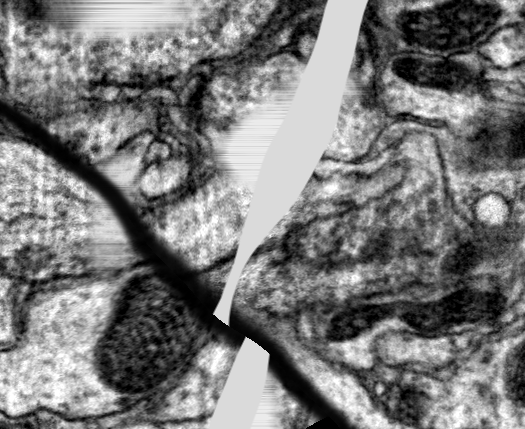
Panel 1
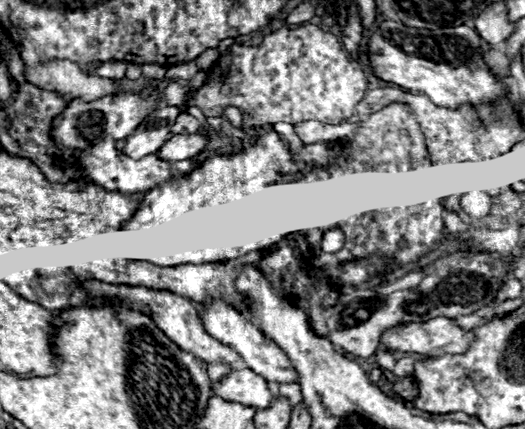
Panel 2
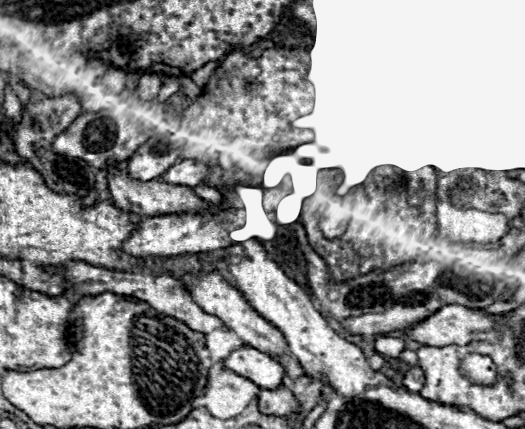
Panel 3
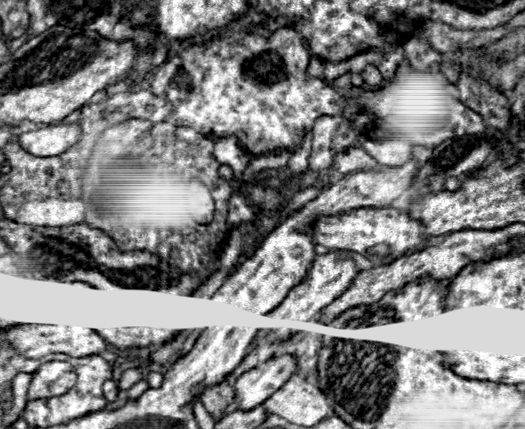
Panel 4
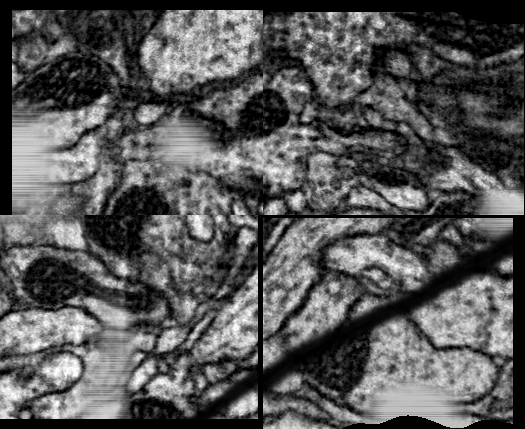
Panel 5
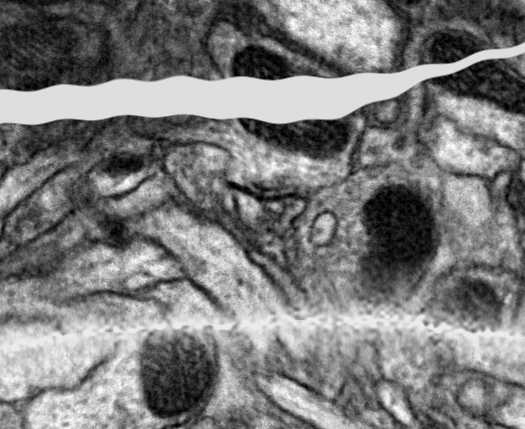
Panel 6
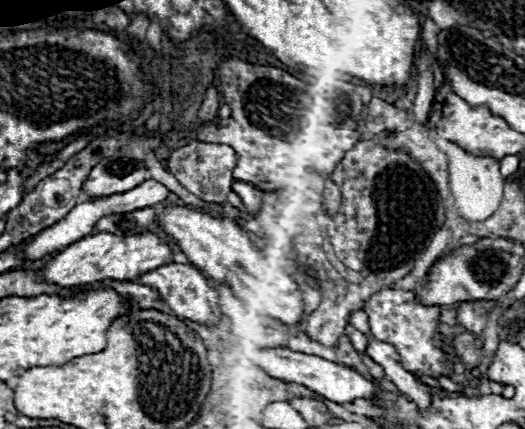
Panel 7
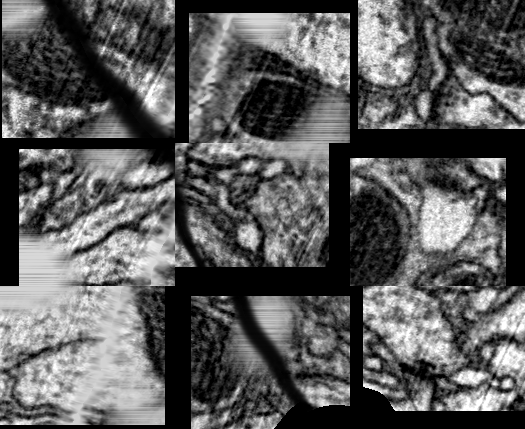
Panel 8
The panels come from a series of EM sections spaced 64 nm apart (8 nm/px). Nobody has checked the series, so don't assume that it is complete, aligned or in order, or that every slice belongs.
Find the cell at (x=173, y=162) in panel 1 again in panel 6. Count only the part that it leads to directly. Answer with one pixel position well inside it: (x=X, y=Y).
(x=150, y=194)

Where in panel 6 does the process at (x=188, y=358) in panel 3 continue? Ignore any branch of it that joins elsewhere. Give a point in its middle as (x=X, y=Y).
(x=160, y=373)

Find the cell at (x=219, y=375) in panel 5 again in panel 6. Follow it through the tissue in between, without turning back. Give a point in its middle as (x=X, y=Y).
(x=385, y=232)

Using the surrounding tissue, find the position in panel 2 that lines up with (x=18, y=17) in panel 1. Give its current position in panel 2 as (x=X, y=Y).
(x=32, y=1)

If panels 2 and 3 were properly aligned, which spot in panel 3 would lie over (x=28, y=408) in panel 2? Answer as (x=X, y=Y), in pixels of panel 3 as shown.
(x=31, y=401)

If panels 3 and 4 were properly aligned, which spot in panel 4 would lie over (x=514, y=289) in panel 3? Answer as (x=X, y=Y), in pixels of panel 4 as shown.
(x=21, y=266)

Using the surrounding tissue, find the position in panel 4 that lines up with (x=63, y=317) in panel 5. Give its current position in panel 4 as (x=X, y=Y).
(x=58, y=330)

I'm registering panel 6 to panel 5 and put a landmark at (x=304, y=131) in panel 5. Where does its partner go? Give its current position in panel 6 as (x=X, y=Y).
(x=218, y=125)

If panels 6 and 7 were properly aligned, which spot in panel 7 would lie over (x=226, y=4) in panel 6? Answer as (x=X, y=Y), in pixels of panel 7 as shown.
(x=233, y=39)

